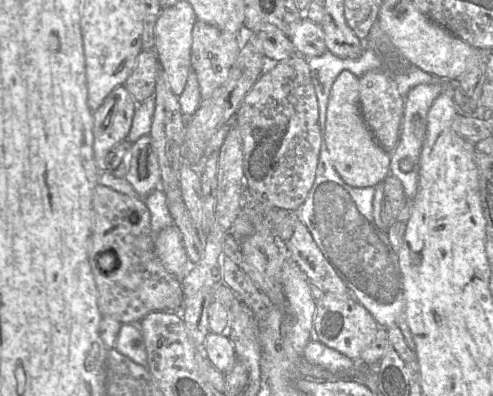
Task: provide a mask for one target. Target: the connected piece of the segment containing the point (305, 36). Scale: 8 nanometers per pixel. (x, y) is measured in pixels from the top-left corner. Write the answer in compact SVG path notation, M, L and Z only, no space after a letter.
M303 16L294 26L287 31L297 53L305 58L322 55L327 51L324 33L319 24L316 24Z

